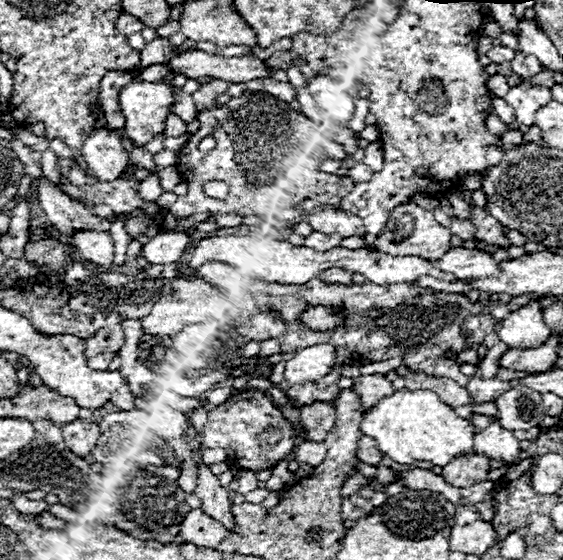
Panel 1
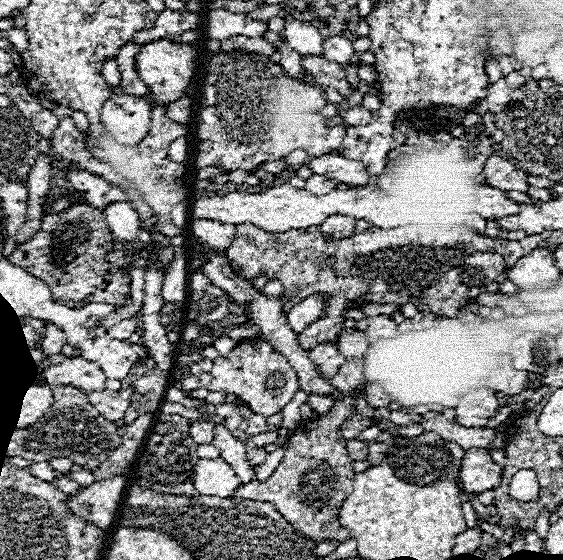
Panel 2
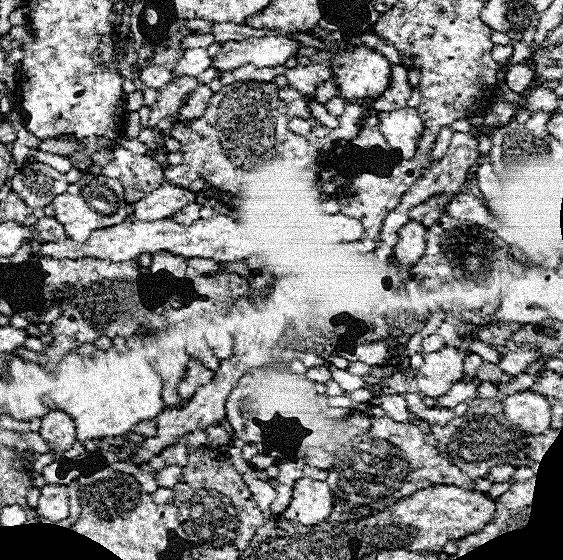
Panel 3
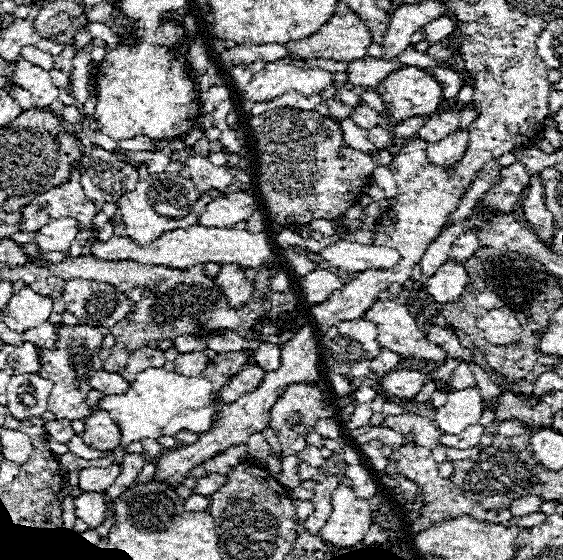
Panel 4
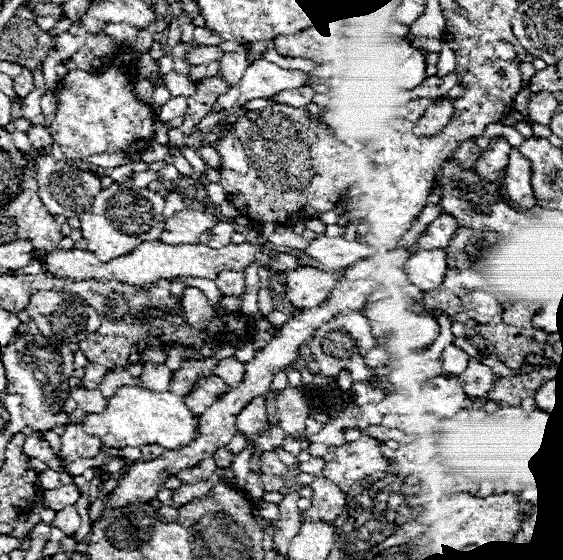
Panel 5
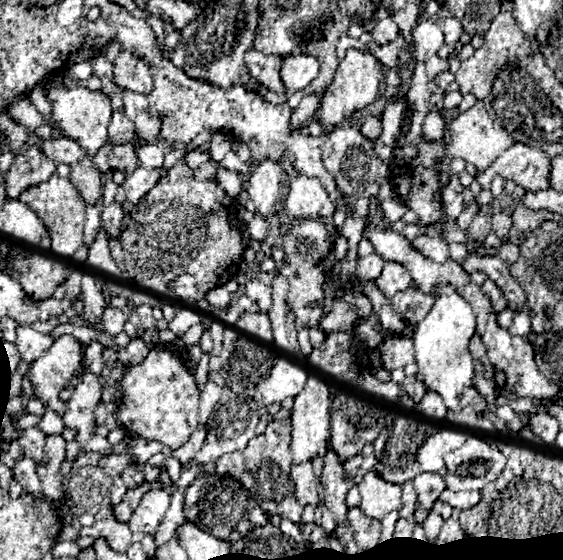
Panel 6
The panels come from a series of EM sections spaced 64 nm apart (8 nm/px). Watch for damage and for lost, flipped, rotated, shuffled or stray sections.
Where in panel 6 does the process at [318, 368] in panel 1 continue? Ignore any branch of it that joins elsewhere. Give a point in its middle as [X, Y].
[394, 277]

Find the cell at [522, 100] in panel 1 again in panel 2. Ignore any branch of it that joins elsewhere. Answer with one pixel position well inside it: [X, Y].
[529, 45]

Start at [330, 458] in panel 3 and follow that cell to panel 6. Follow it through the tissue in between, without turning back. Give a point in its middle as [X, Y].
[531, 167]

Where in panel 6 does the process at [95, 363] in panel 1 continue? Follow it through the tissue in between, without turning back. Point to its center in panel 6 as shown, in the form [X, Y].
[386, 30]

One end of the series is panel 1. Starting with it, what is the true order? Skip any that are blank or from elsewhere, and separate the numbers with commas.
1, 2, 3, 4, 5, 6

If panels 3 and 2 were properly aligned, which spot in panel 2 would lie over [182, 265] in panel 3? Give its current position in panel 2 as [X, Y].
[325, 235]

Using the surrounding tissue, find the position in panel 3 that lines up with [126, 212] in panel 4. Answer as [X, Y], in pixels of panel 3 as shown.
[58, 212]

